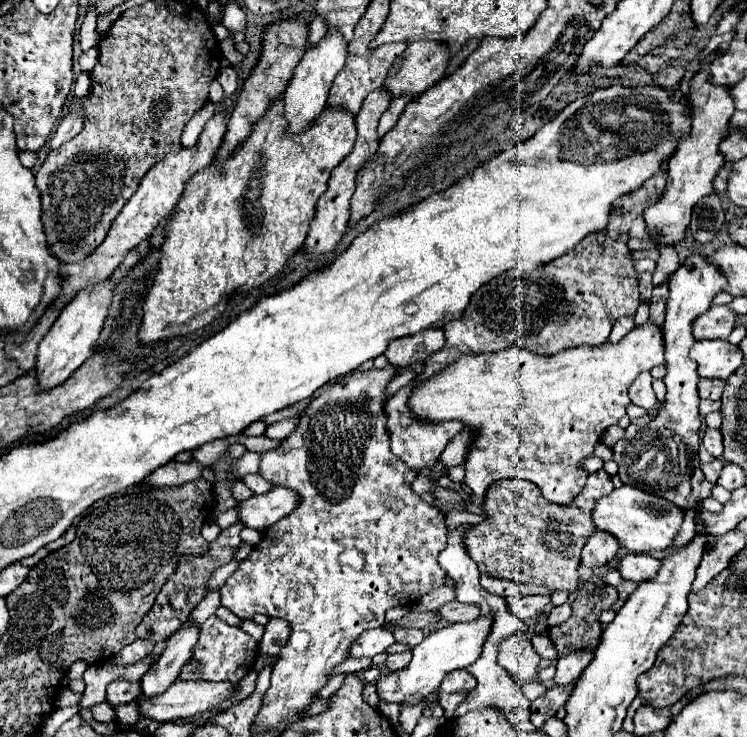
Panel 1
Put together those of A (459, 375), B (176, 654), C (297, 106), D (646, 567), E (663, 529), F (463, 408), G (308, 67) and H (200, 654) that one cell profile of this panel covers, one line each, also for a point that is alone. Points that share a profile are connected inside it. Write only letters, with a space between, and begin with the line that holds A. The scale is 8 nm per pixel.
A F
B
C G
D
E
H

